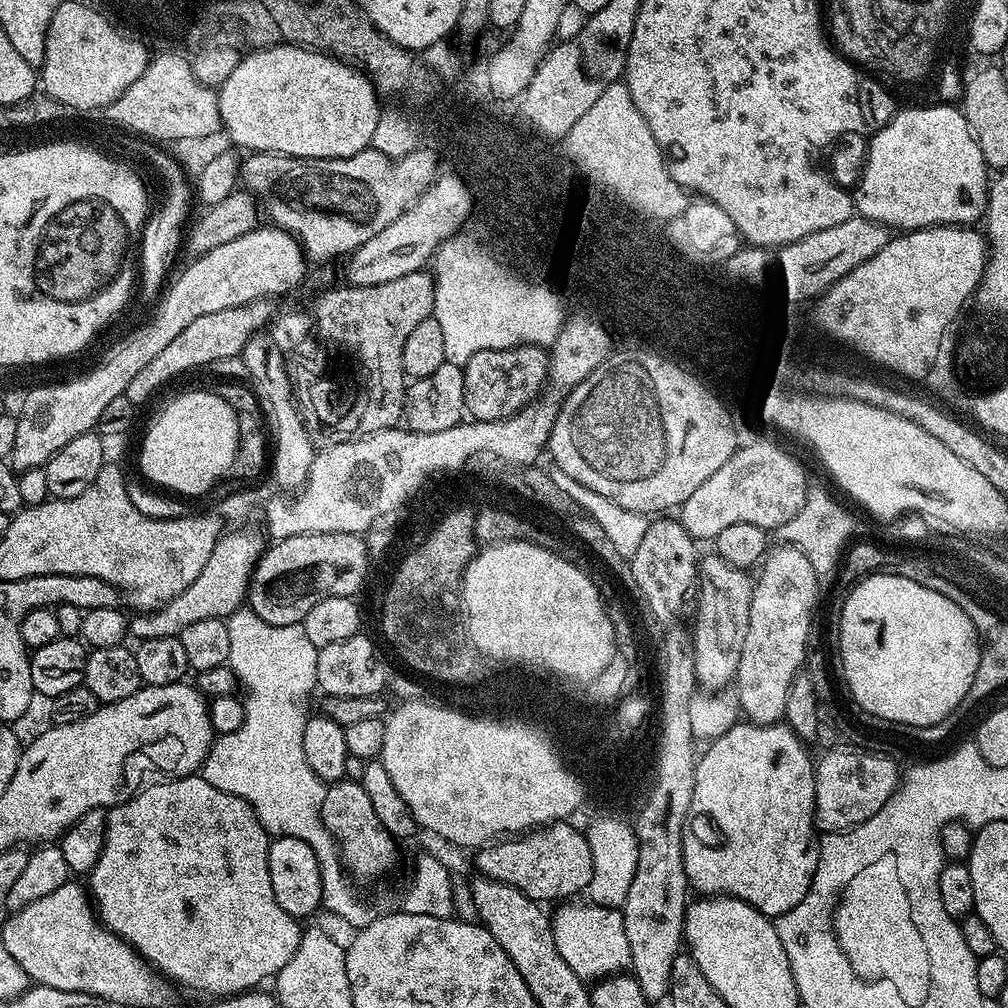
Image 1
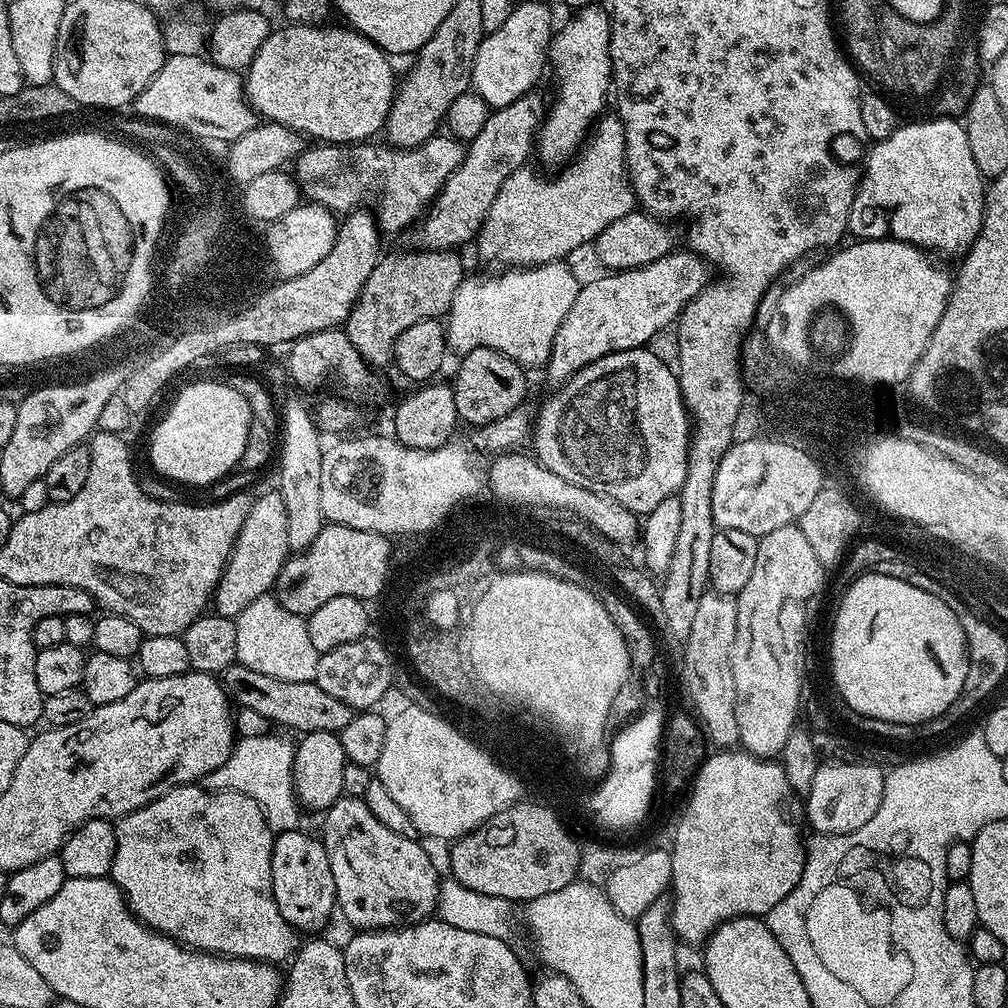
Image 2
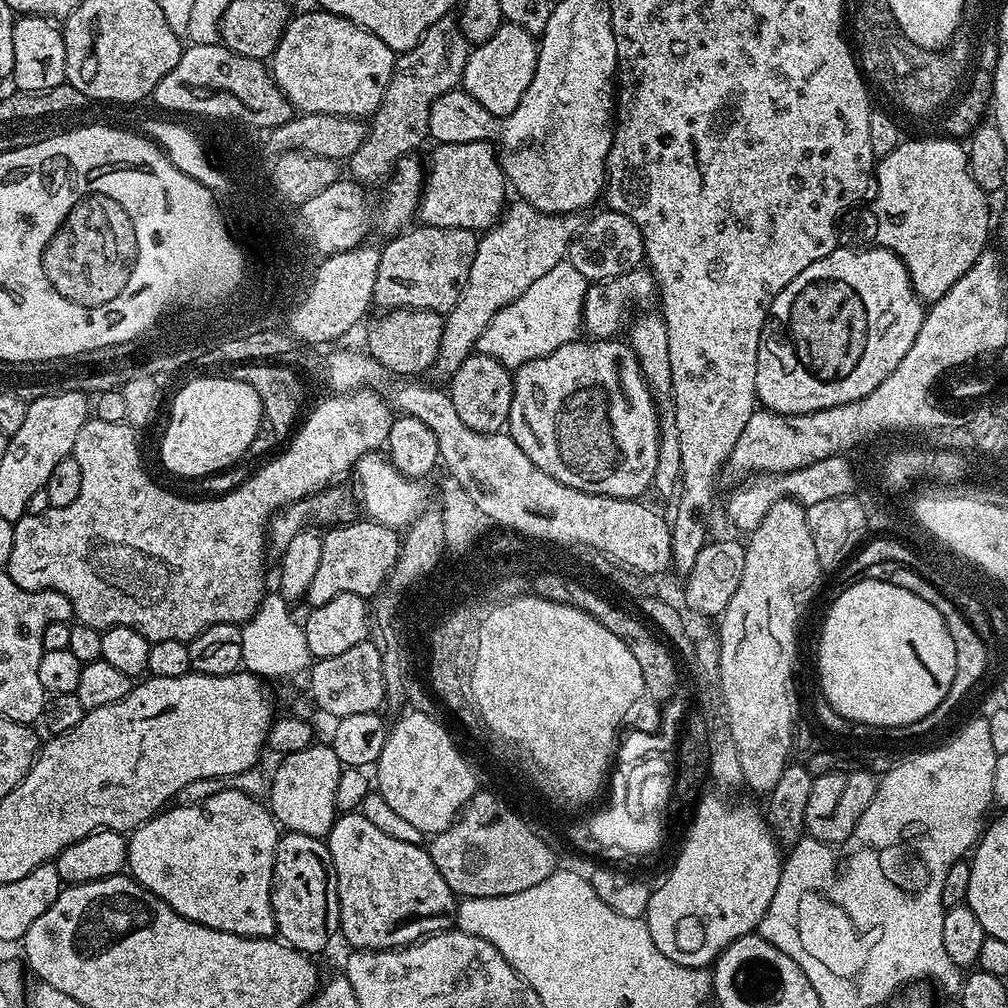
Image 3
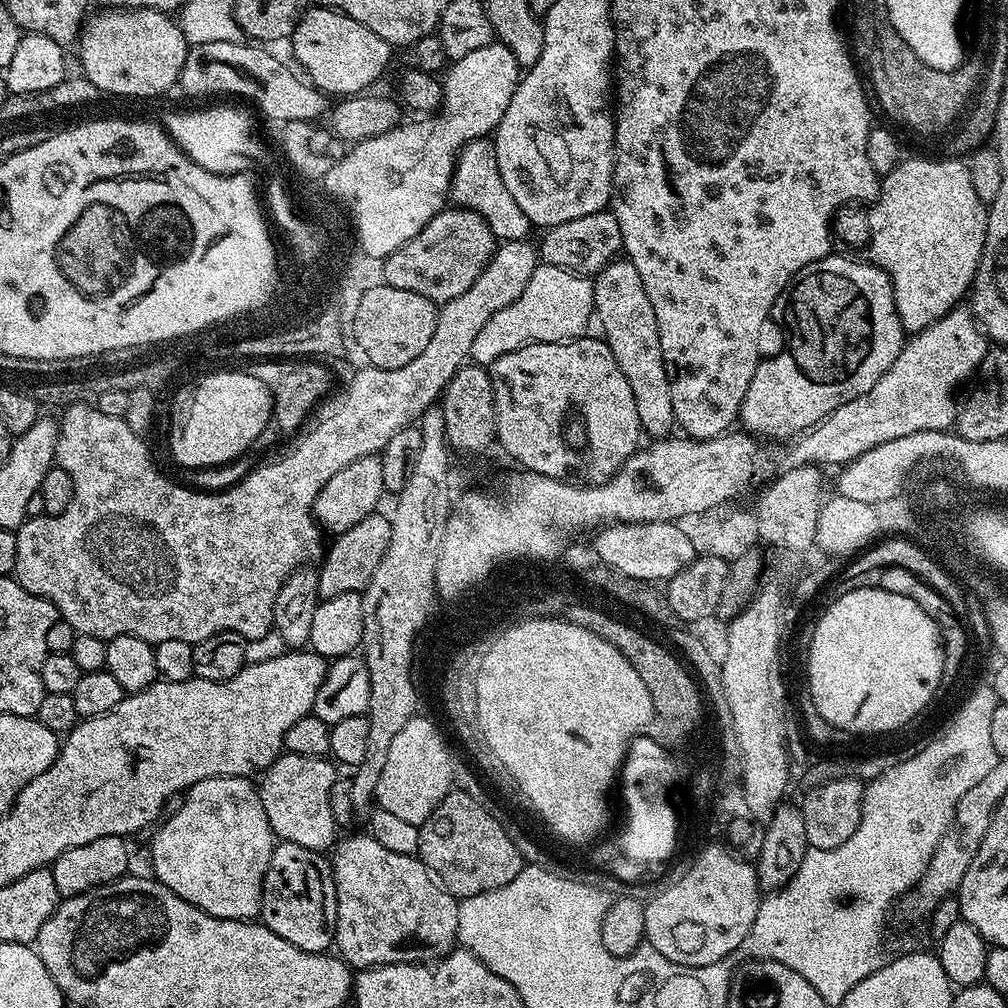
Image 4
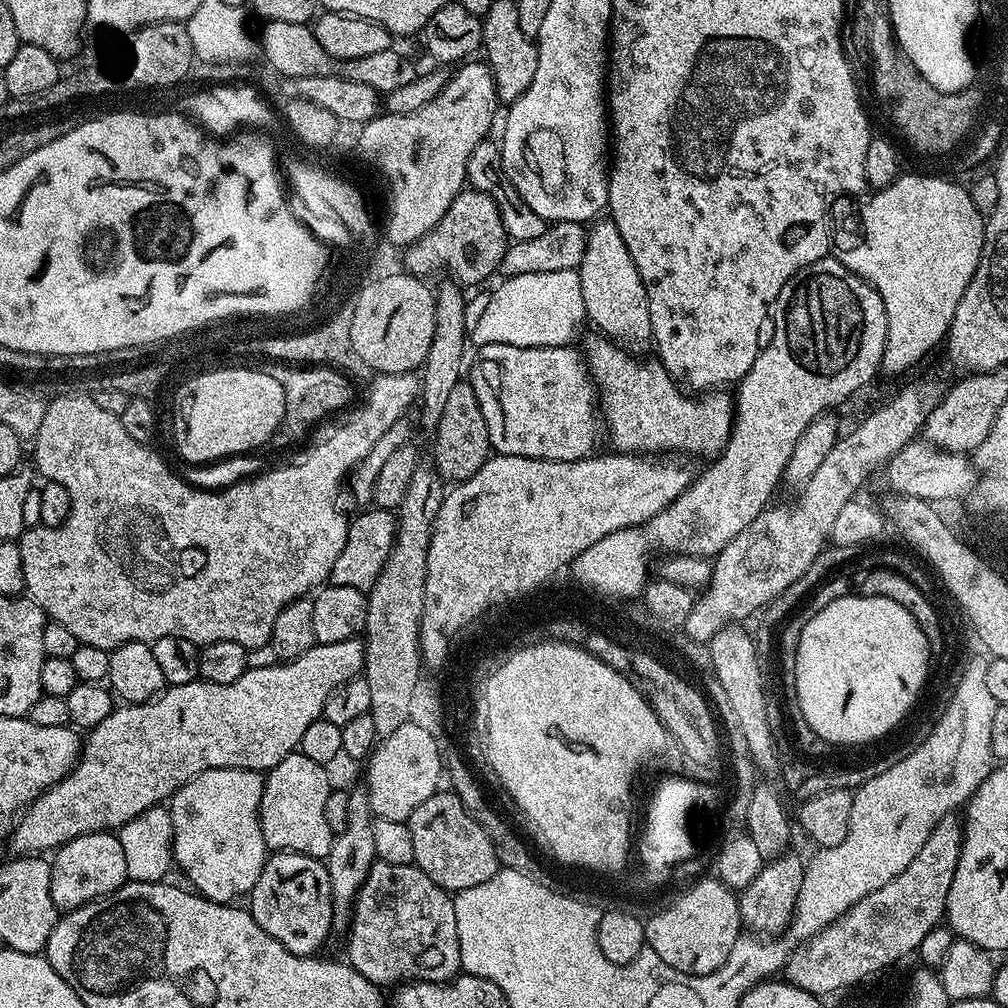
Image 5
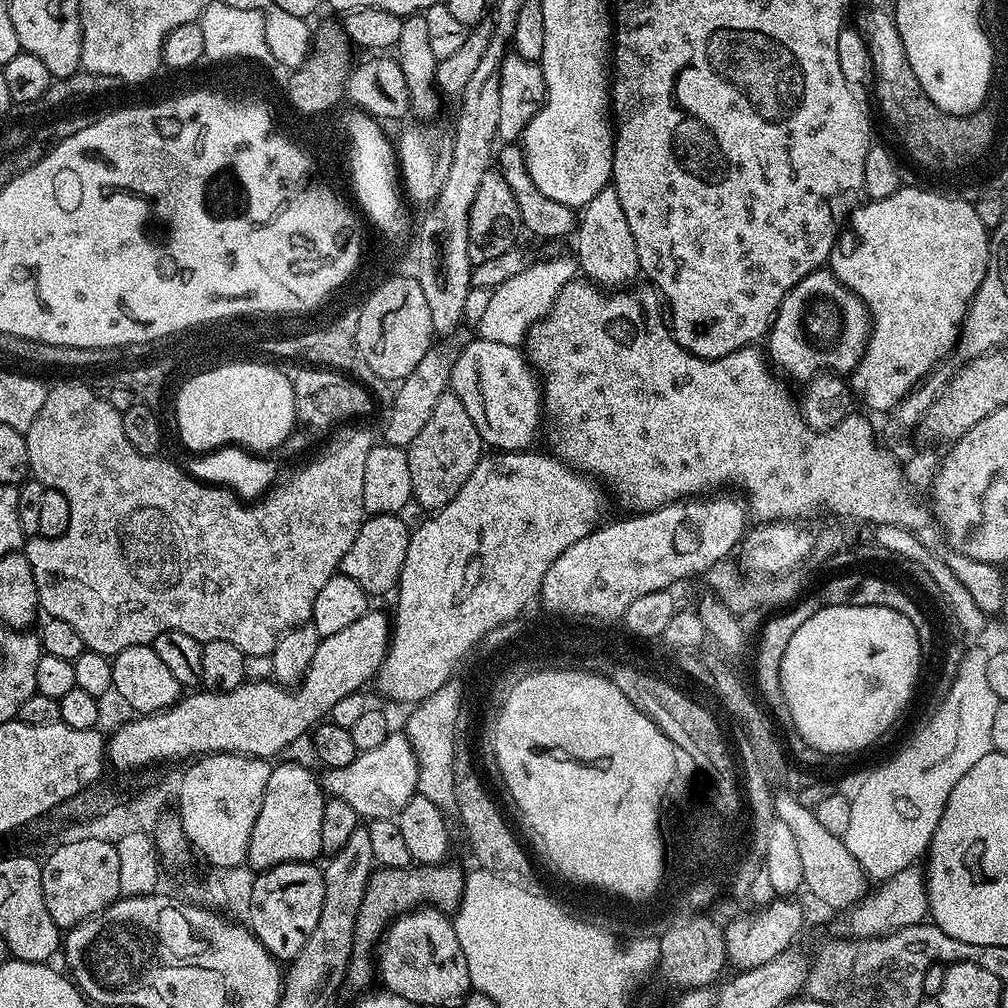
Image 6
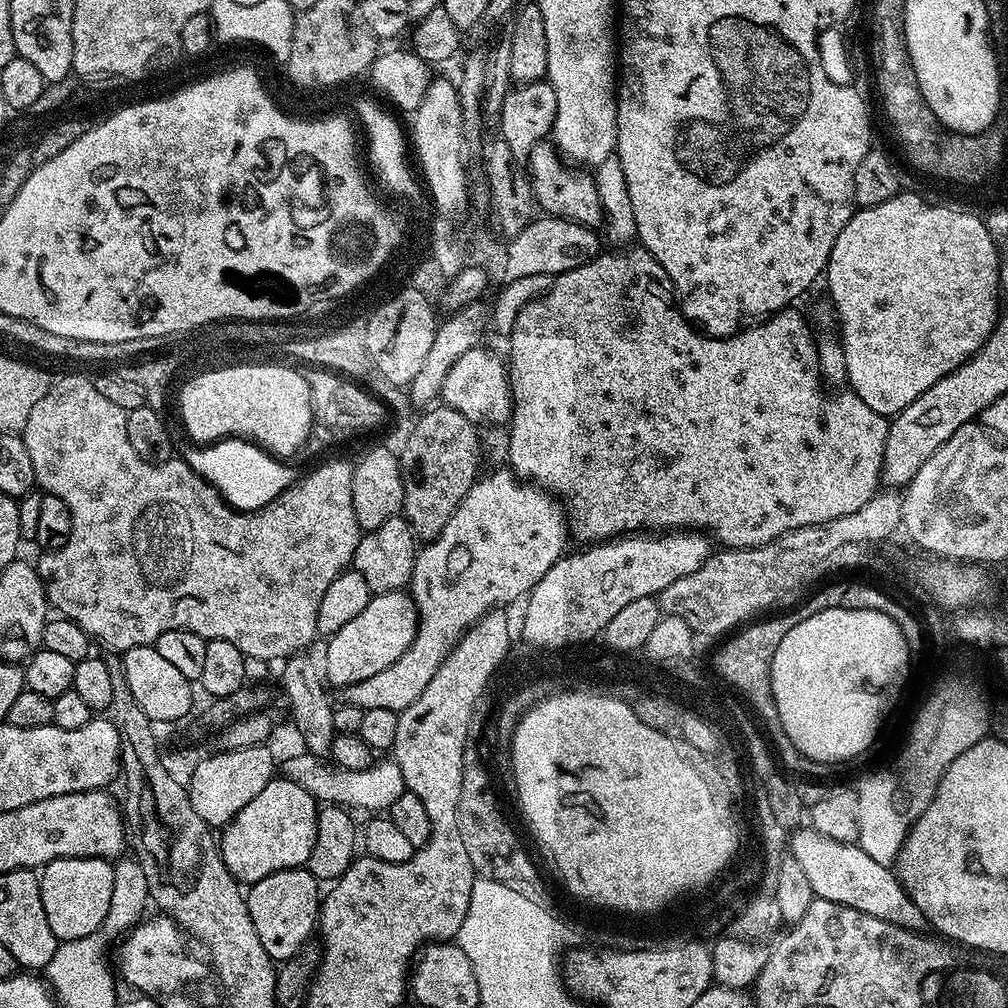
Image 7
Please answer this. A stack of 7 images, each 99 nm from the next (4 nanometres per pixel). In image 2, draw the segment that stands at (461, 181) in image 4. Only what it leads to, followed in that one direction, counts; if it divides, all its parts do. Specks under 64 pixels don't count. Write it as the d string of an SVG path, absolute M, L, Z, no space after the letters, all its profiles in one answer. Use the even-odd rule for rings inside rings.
M445 135L431 136L417 148L379 148L376 142L361 142L355 146L326 143L310 146L294 161L294 179L311 203L321 204L333 214L357 211L361 207L360 200L366 199L371 192L380 191L374 215L381 233L403 233L423 217L440 195L444 183L464 161L465 145L451 135Z

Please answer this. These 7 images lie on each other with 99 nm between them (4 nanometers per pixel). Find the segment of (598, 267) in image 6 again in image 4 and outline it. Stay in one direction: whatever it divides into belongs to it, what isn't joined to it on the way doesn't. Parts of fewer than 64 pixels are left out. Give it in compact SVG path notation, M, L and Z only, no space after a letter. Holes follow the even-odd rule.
M617 258L595 275L592 293L595 319L600 319L602 338L614 354L614 362L626 374L626 382L630 382L643 435L652 436L648 438L653 441L663 440L674 428L676 415L670 402L670 382L662 358L658 322L654 318L654 306L646 298L646 286L642 286L642 278L638 278L638 270L634 270L632 263Z

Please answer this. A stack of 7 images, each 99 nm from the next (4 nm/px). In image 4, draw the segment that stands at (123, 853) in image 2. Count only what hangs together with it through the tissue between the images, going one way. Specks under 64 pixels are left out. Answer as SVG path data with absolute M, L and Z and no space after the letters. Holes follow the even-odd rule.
M215 776L198 782L188 789L182 810L178 810L174 818L164 820L156 830L152 836L151 872L155 879L174 890L178 898L190 902L190 906L214 918L255 921L259 917L264 875L270 866L274 837L266 810L262 810L260 789L249 777Z

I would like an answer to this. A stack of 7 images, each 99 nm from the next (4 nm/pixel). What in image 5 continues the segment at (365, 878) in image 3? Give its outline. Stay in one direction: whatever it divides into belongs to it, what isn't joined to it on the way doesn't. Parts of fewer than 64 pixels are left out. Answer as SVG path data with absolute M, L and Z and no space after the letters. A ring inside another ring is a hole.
M377 860L368 872L366 882L356 895L352 906L352 919L346 929L348 935L347 963L362 978L377 986L399 985L401 982L425 980L431 984L443 984L461 971L460 947L458 946L458 922L454 918L452 896L438 887L433 880L417 868L415 863L395 864Z

